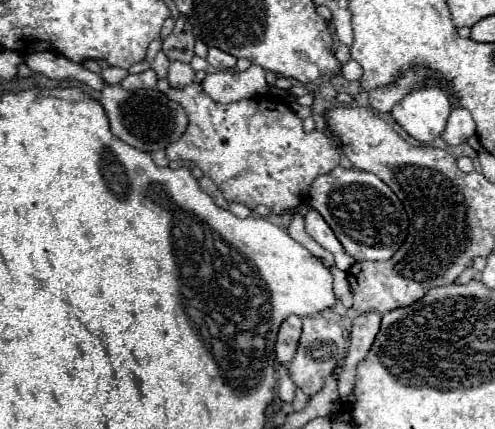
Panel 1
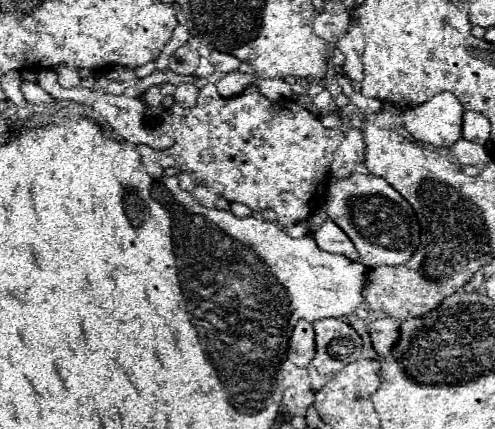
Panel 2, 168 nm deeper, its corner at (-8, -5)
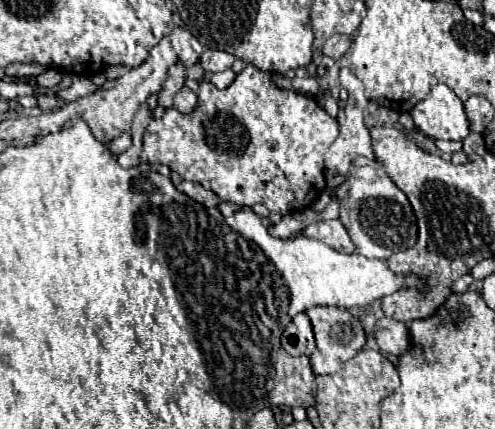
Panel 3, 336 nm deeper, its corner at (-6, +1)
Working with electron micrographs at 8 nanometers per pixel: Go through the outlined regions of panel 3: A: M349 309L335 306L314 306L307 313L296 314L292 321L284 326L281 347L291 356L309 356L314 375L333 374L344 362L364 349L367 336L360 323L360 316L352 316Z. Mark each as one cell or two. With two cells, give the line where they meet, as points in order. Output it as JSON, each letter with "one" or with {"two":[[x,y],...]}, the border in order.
{"A":{"two":[[307,313],[306,315],[312,326],[316,347],[316,350],[310,357]]}}

